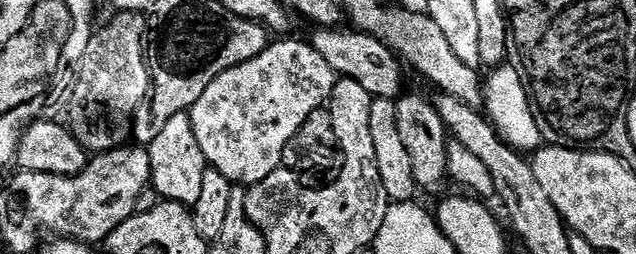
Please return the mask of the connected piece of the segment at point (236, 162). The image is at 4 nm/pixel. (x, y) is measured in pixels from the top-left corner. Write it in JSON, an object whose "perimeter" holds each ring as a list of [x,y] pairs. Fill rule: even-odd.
{"perimeter":[[[289,38],[274,39],[269,47],[263,50],[263,54],[251,58],[251,62],[243,62],[231,70],[223,70],[223,74],[219,74],[219,78],[215,78],[215,82],[211,82],[211,86],[207,86],[207,90],[203,90],[203,94],[199,97],[199,102],[195,102],[195,106],[188,111],[191,118],[191,126],[195,126],[195,138],[199,141],[199,148],[203,150],[203,158],[206,165],[219,170],[219,174],[223,174],[223,178],[230,180],[234,186],[259,184],[268,178],[271,173],[278,171],[282,167],[285,158],[287,142],[291,142],[291,138],[295,138],[295,134],[303,126],[303,122],[307,122],[307,118],[311,118],[311,114],[318,111],[328,101],[329,95],[333,92],[335,74],[331,70],[331,66],[327,66],[323,54],[319,54],[319,50],[315,50],[312,43],[305,41],[304,44],[301,40],[285,39]]]}

